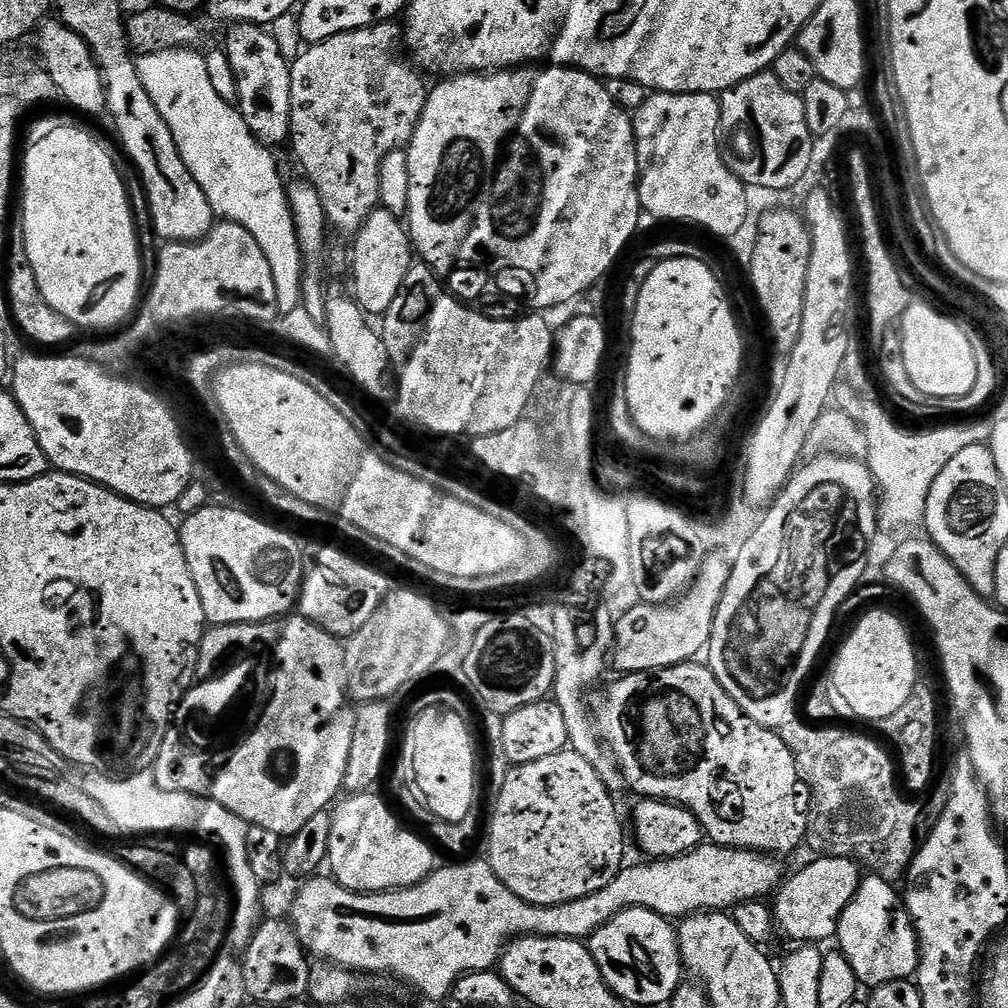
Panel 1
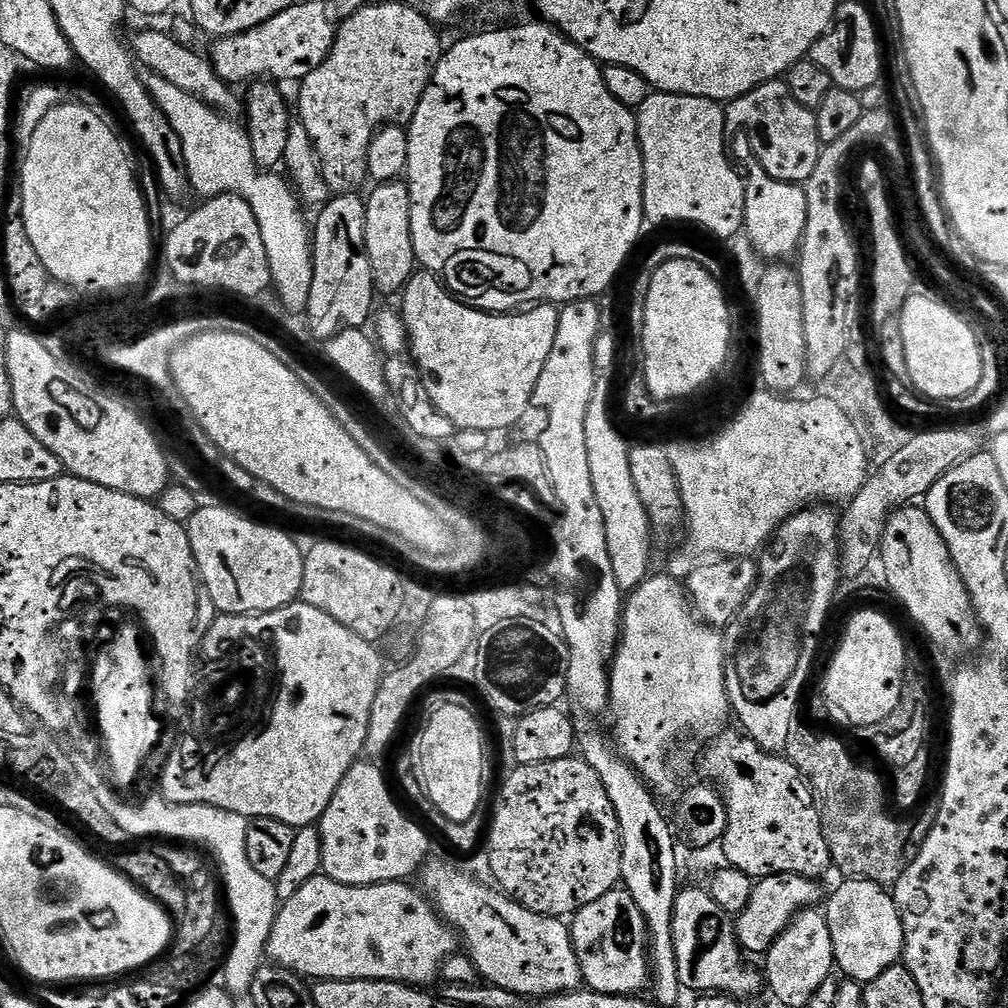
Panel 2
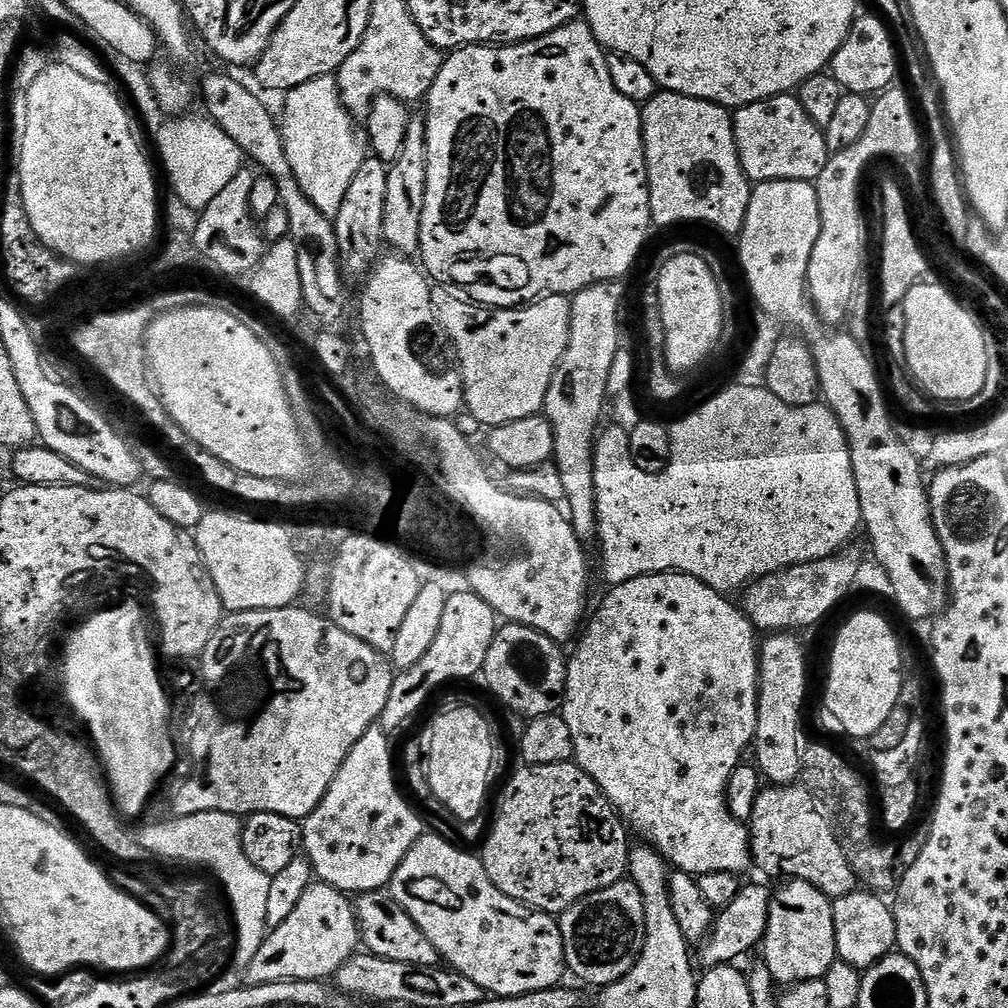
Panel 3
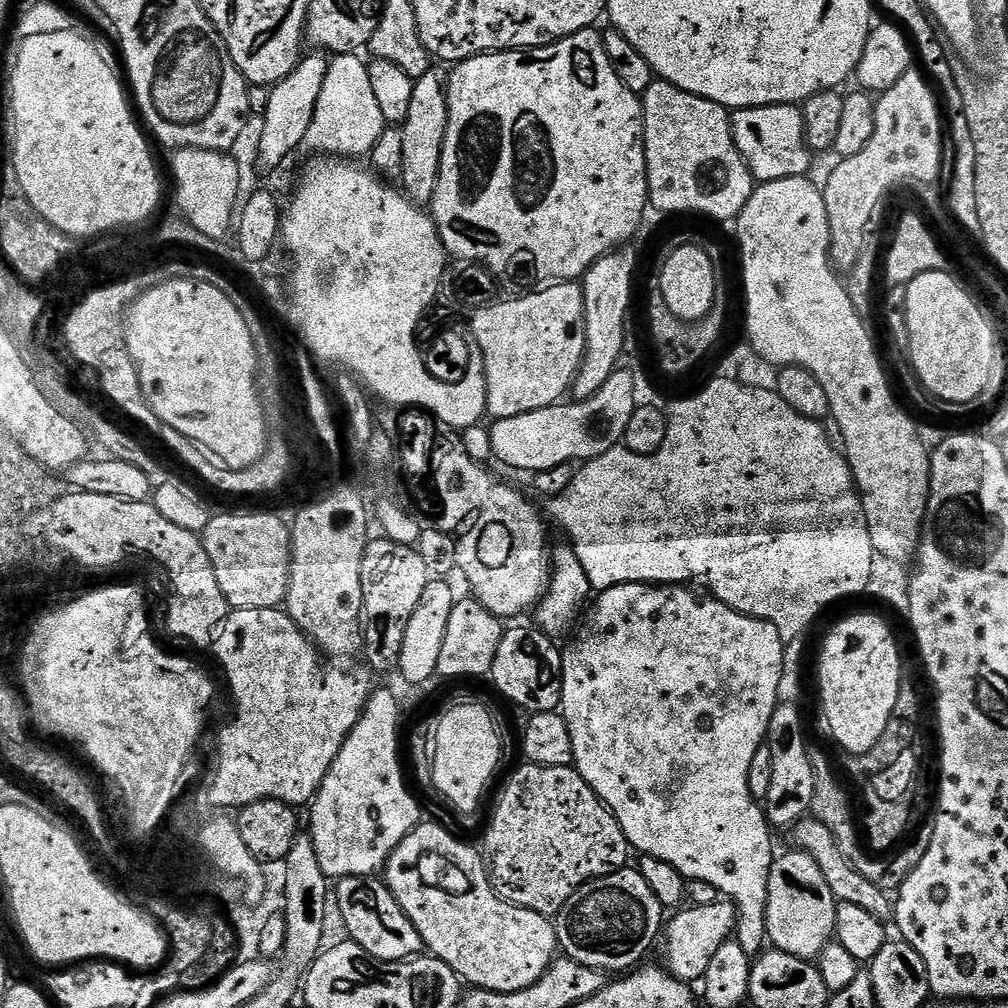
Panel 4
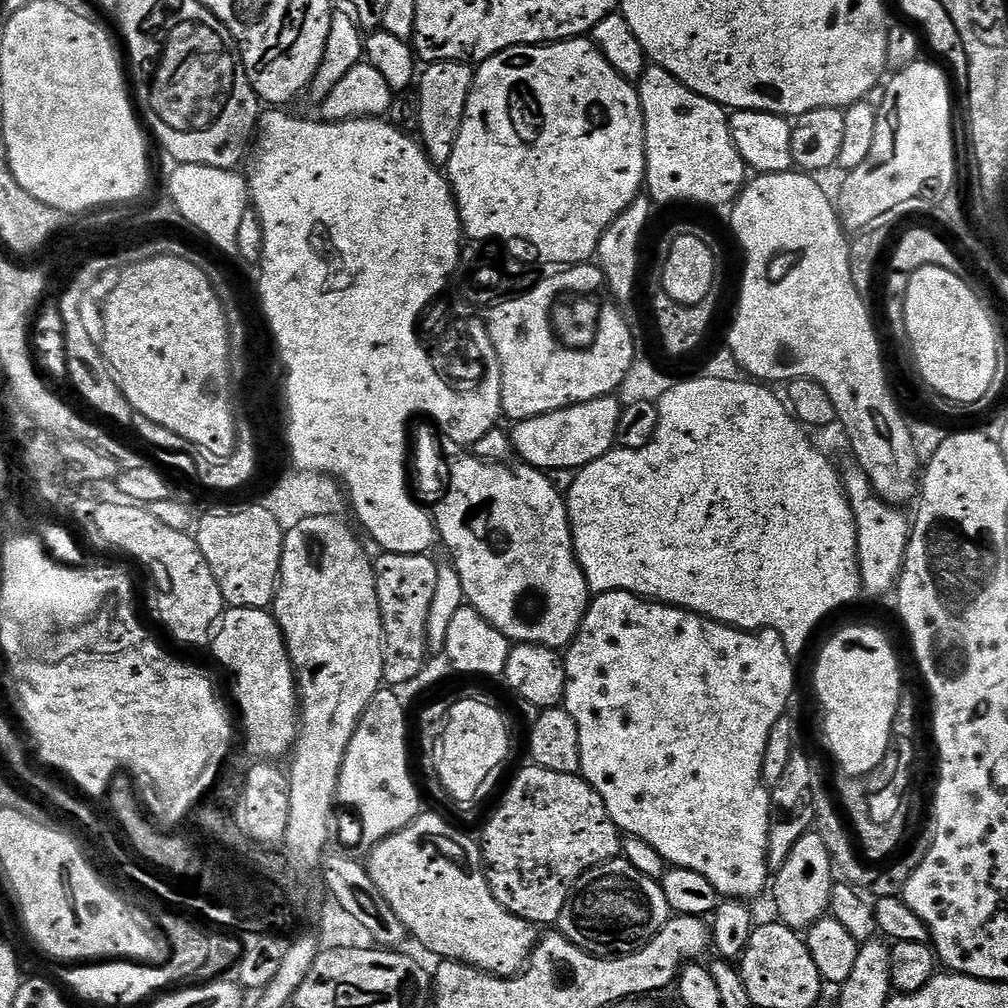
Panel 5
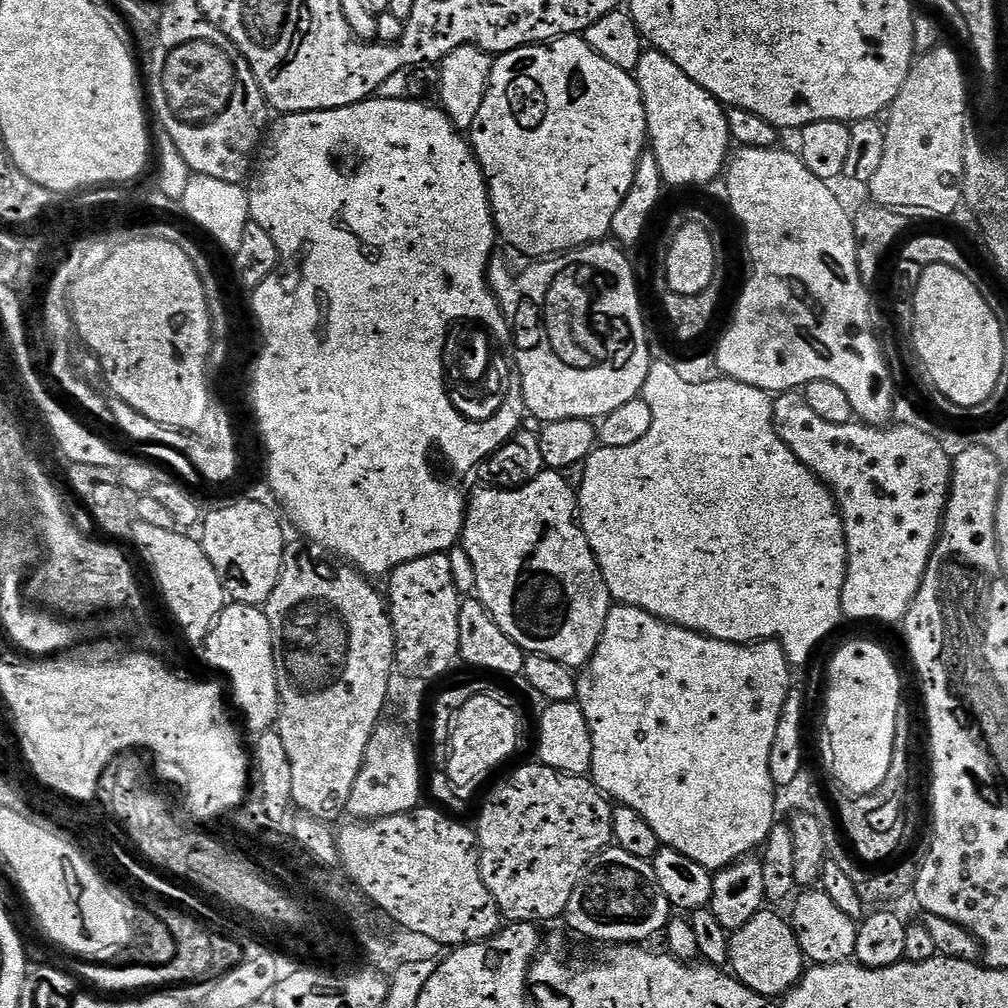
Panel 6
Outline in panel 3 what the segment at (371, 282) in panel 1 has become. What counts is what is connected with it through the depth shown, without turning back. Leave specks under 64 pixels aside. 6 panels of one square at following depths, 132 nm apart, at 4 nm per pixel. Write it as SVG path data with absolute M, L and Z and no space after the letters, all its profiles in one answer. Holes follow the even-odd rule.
M413 115L410 126L406 126L406 140L402 146L402 154L391 161L386 178L385 214L382 218L384 227L383 243L389 249L400 254L416 254L420 251L420 235L422 234L422 206L426 202L426 120L423 115Z

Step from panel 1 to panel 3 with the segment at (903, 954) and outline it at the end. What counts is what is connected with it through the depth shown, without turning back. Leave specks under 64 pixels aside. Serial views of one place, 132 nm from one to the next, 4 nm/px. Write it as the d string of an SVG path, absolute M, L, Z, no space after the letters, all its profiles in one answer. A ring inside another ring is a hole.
M857 890L832 900L836 955L850 966L867 970L896 948L896 913L884 900L871 890Z

